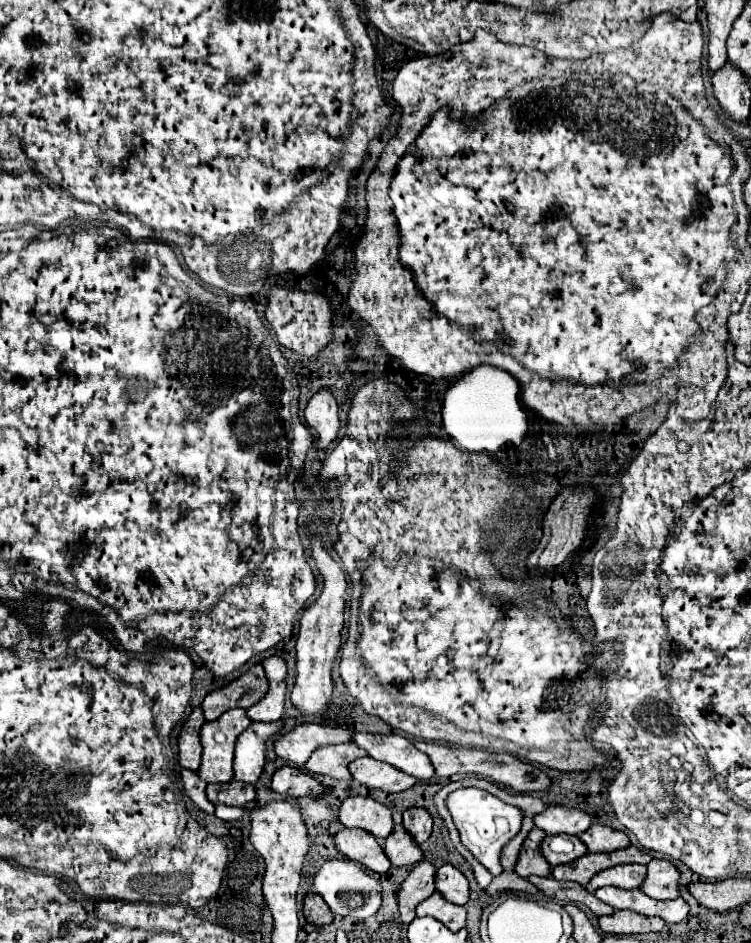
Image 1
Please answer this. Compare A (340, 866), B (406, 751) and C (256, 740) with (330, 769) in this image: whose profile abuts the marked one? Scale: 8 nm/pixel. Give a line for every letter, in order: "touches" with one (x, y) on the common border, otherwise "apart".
A: apart
B: touches (360, 746)
C: apart

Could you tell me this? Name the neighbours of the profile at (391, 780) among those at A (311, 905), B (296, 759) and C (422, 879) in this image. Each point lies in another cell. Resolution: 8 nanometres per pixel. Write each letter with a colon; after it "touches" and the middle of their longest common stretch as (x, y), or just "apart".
A: apart
B: apart
C: apart

